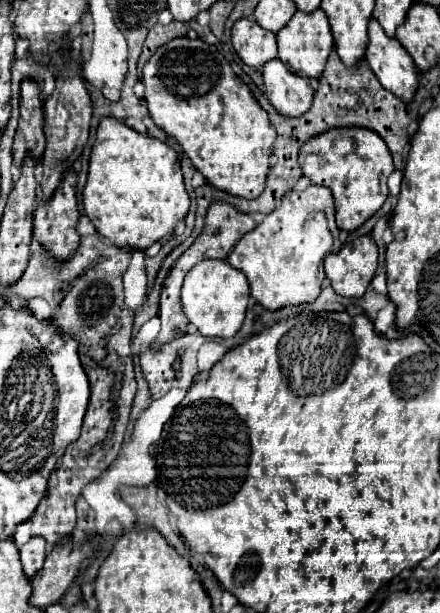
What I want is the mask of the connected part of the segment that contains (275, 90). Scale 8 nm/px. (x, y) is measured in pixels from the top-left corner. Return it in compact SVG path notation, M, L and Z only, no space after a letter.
M272 59L262 67L264 87L270 103L288 117L306 113L312 105L314 87L310 79L292 73L280 59Z

